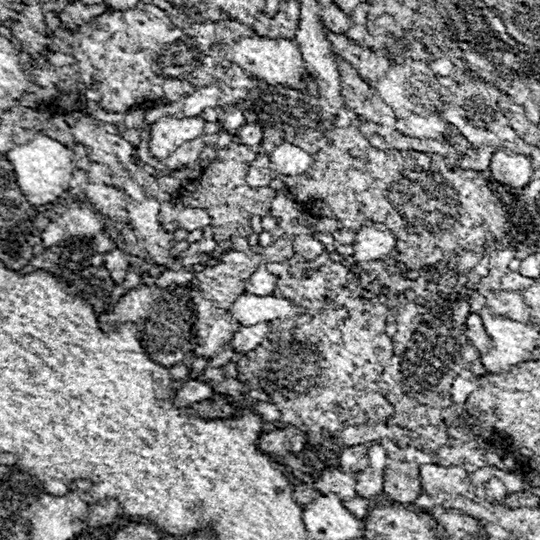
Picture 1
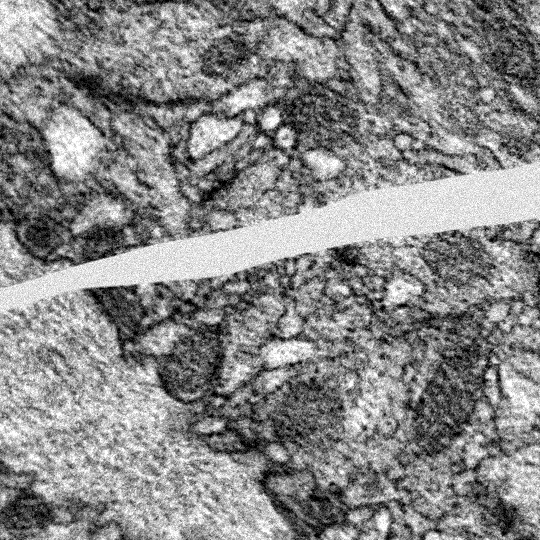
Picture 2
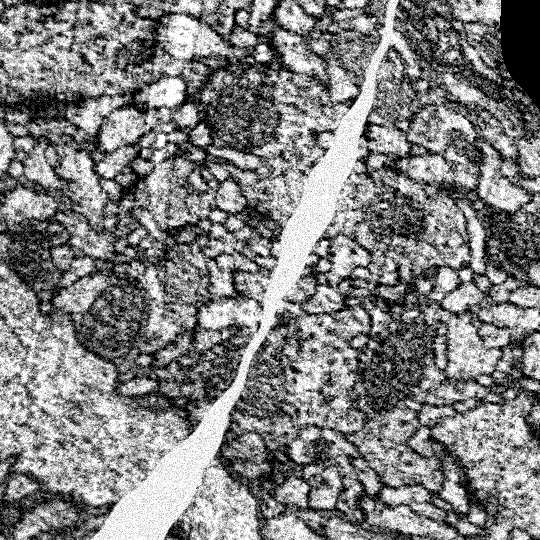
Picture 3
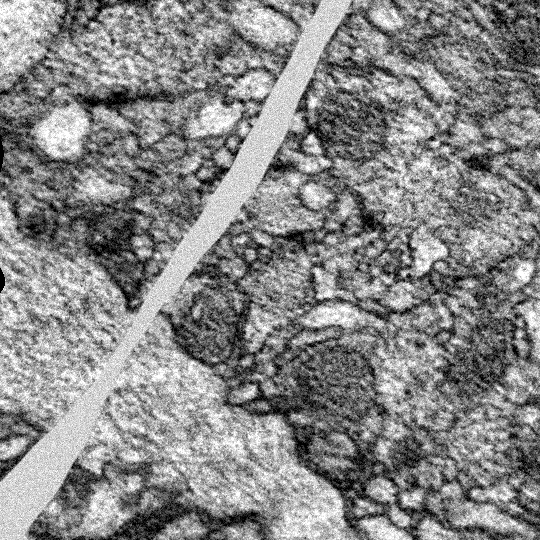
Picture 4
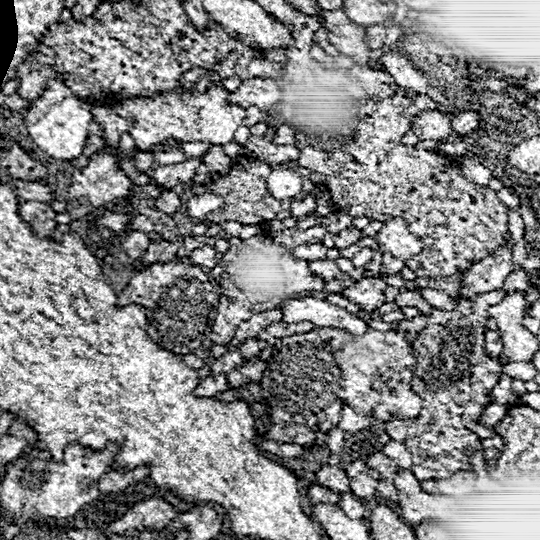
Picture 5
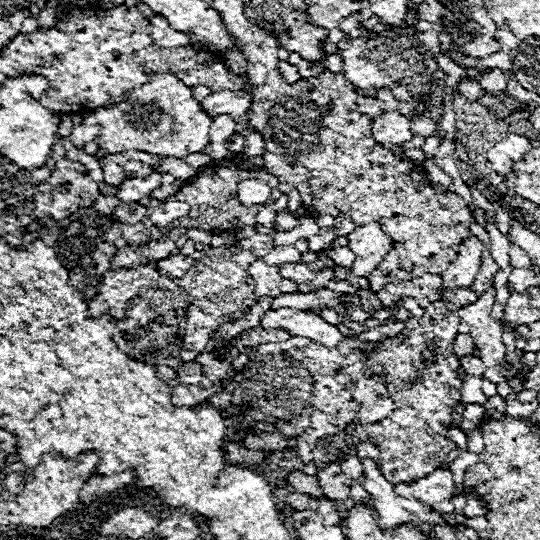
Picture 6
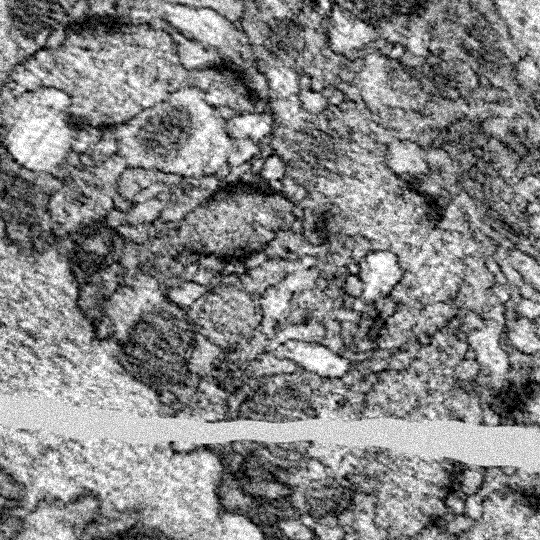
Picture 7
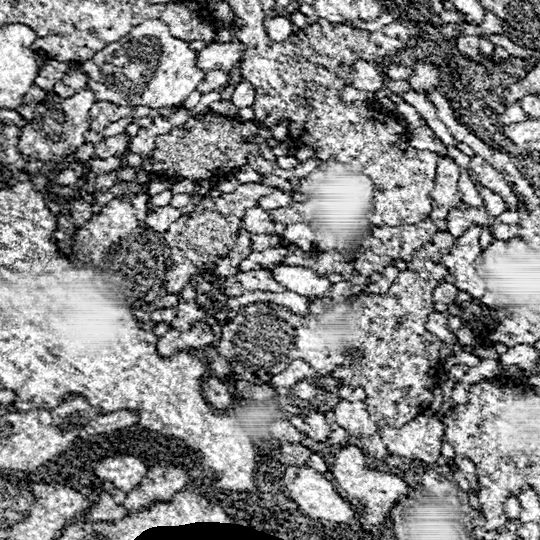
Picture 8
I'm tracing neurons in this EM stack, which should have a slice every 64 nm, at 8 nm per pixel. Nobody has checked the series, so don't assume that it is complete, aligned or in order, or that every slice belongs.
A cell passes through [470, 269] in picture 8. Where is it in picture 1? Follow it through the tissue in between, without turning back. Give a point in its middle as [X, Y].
[512, 344]

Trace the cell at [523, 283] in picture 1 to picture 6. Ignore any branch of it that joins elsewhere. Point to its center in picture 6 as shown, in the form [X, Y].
[488, 268]

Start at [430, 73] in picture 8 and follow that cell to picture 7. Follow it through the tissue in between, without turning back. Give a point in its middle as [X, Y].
[453, 173]

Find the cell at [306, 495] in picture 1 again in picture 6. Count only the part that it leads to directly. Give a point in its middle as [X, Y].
[299, 502]

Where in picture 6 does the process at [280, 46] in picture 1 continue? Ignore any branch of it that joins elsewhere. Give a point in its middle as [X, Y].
[186, 13]

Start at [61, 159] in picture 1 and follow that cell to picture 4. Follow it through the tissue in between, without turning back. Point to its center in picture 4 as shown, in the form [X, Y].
[62, 130]

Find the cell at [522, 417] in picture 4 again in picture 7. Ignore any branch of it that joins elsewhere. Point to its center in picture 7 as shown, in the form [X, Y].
[472, 476]

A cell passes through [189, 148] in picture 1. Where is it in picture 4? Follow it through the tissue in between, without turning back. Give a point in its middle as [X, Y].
[186, 166]

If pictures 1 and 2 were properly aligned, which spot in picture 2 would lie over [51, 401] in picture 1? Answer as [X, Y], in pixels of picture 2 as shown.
[66, 424]

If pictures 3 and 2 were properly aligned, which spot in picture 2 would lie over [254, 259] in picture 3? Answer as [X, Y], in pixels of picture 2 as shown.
[334, 297]

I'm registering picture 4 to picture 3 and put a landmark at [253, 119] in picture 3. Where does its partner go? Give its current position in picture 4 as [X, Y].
[361, 127]

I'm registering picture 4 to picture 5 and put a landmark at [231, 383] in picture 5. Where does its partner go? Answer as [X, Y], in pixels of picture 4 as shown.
[265, 392]

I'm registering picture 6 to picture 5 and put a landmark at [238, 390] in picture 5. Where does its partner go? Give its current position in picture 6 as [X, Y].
[210, 399]

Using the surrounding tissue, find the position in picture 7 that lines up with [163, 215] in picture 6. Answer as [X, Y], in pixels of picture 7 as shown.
[176, 238]

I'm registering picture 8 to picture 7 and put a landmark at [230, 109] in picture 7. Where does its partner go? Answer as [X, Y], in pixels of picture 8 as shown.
[195, 40]

